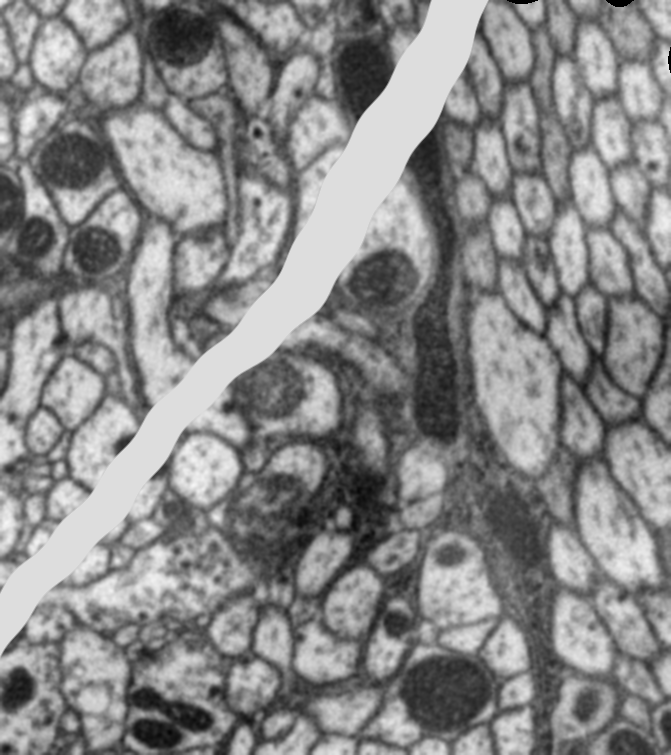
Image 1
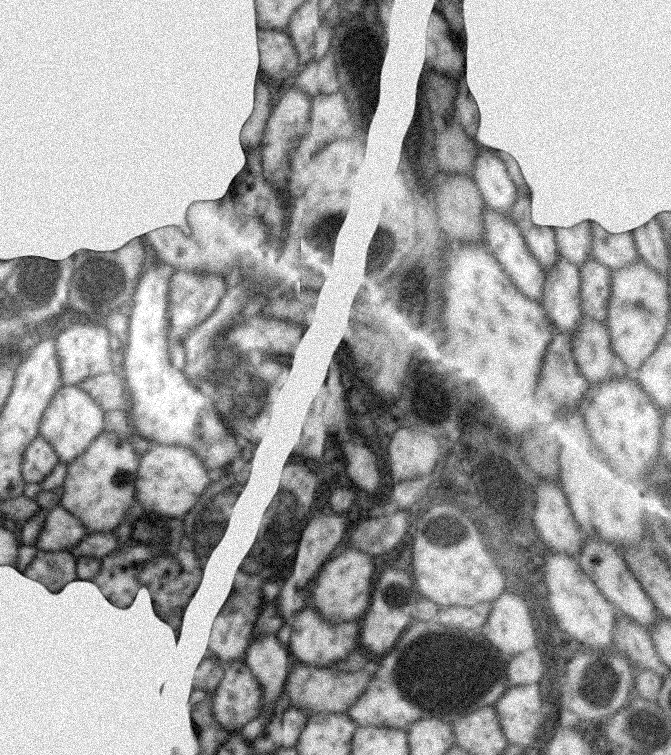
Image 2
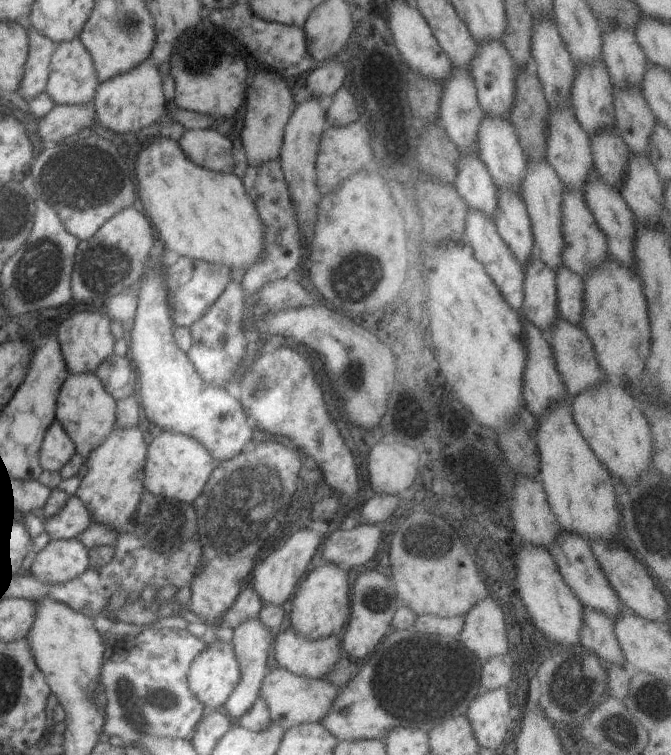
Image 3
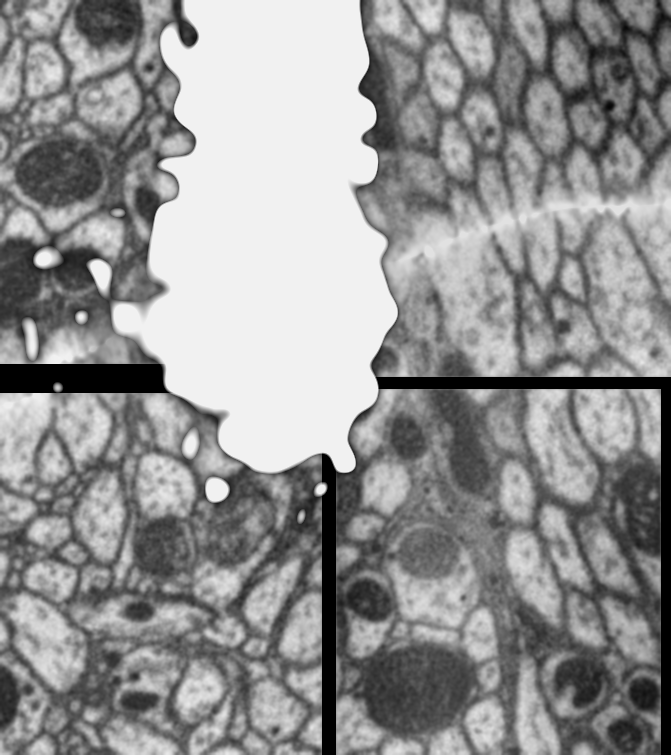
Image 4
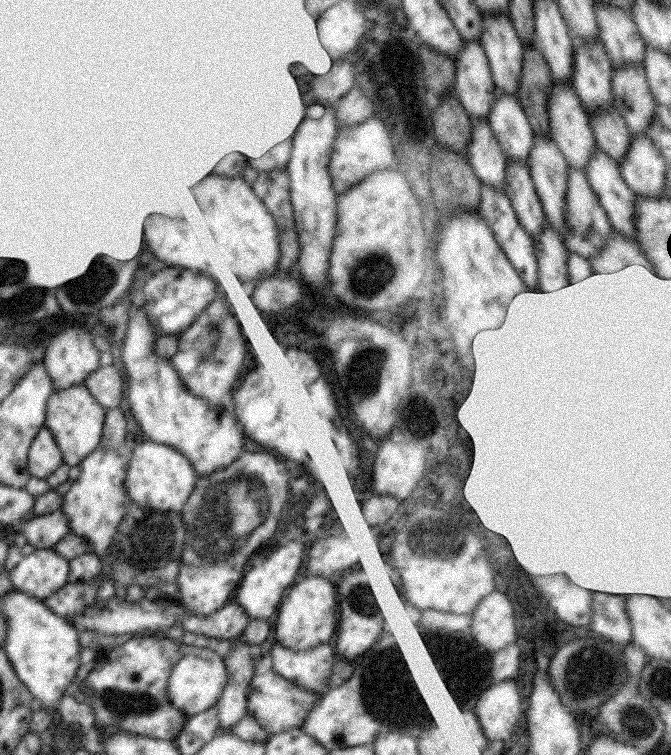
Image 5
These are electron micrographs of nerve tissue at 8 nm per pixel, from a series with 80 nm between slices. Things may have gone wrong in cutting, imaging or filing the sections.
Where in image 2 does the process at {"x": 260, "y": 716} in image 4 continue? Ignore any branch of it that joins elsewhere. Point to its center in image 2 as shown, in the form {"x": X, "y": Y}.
{"x": 312, "y": 689}

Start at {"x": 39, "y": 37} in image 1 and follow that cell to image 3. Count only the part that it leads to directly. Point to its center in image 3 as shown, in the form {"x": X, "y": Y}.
{"x": 73, "y": 80}

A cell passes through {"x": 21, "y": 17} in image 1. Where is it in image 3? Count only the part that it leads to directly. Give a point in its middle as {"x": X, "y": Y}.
{"x": 37, "y": 70}

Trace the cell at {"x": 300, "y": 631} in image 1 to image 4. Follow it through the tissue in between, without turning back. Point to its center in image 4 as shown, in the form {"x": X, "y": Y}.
{"x": 316, "y": 686}

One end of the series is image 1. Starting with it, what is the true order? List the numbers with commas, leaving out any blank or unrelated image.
1, 2, 3, 5, 4

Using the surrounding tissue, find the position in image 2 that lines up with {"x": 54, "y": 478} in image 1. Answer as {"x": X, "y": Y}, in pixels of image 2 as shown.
{"x": 51, "y": 504}

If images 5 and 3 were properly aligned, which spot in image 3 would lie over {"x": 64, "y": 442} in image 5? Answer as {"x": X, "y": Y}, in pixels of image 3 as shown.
{"x": 75, "y": 436}

